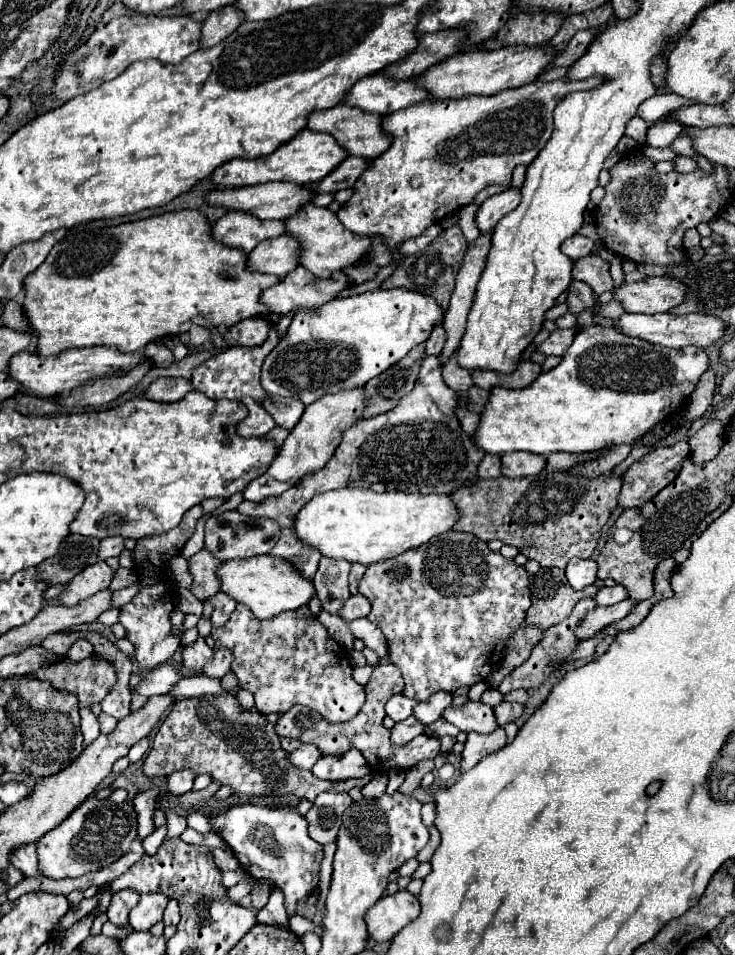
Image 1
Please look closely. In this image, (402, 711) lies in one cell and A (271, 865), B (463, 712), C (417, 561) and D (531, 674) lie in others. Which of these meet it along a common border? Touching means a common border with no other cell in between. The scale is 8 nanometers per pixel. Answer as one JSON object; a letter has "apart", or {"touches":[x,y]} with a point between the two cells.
{"A":"apart","B":"apart","C":{"touches":[410,697]},"D":"apart"}

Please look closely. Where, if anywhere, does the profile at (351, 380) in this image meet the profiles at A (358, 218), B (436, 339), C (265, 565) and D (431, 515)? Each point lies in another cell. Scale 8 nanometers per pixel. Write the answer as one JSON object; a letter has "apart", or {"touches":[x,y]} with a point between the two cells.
{"A":"apart","B":{"touches":[432,330]},"C":"apart","D":"apart"}

